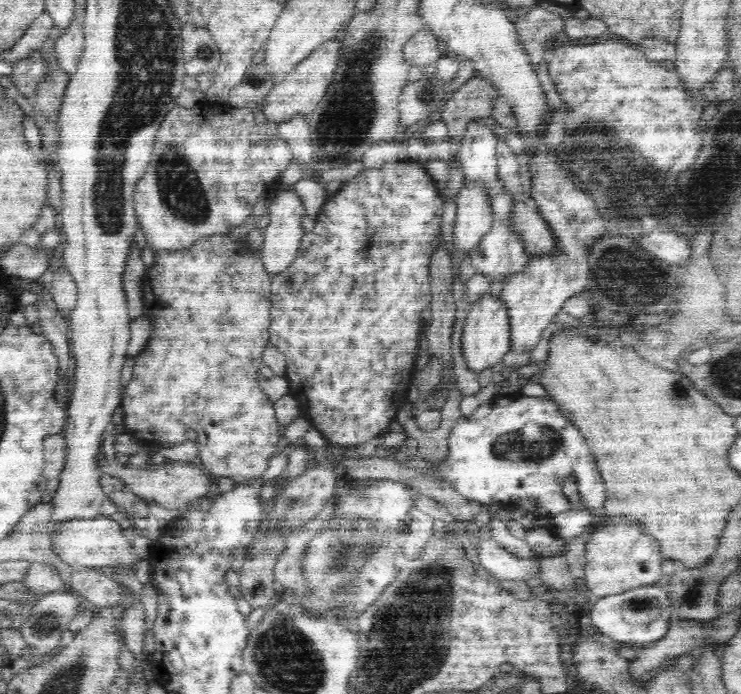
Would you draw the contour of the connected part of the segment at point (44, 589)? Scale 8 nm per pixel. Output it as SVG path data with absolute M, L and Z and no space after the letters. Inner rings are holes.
M40 562L31 564L22 583L36 597L36 600L42 595L64 590L58 571L52 565Z

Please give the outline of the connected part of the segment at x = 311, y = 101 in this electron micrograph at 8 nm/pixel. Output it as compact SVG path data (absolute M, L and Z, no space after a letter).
M331 39L324 42L308 58L304 58L295 70L285 76L282 82L275 82L272 90L264 96L262 100L262 111L266 122L285 122L293 116L308 116L316 110L318 104L332 84L337 67L339 66L340 50L342 50L341 40Z

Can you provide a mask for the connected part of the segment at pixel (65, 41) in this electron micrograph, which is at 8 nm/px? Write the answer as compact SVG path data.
M75 15L73 24L55 42L54 51L60 68L70 76L74 75L85 44L82 17Z

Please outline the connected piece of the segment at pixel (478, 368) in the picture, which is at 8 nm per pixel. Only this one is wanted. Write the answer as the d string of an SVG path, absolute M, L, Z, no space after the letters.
M490 293L471 305L463 328L461 338L461 353L467 367L472 372L482 372L491 368L511 350L510 321L506 305L499 299L491 297Z

